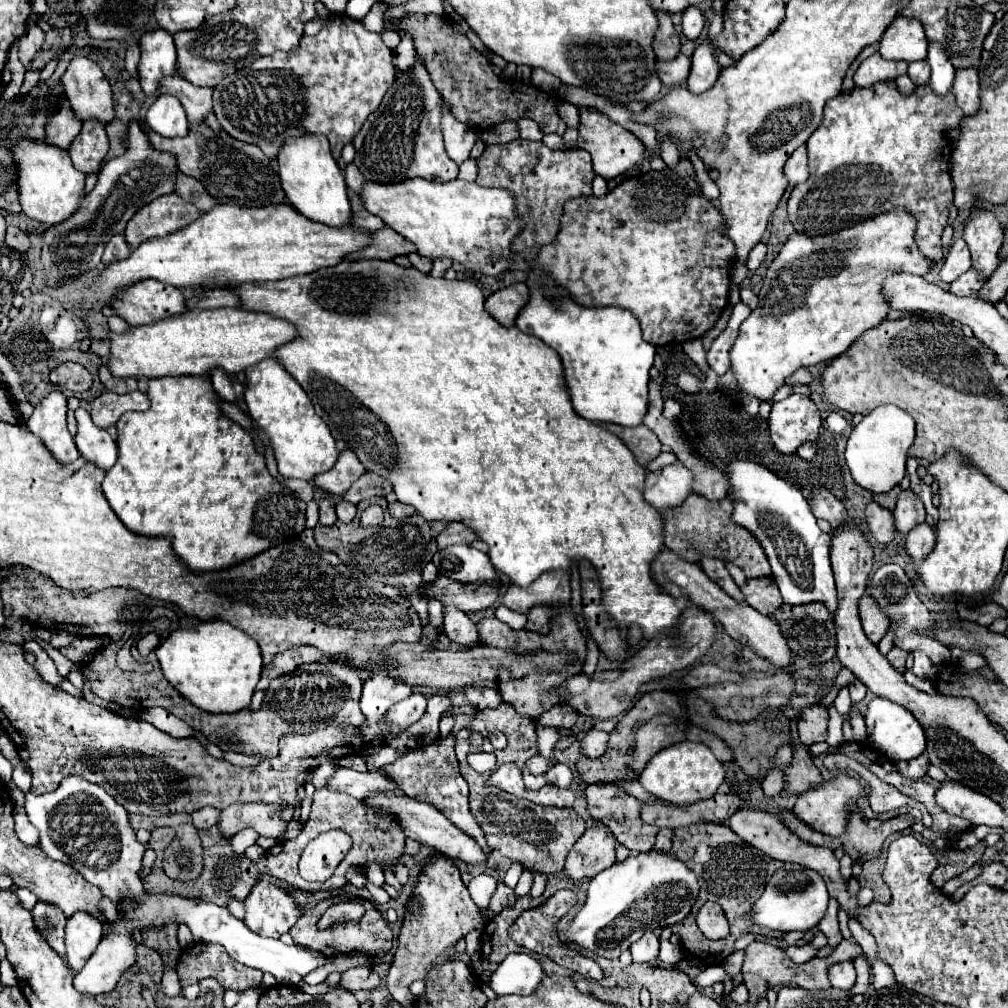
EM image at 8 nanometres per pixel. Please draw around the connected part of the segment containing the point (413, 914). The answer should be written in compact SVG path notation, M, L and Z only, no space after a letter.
M432 859L420 875L412 895L416 899L410 899L406 905L404 923L398 937L398 949L394 953L392 969L386 977L390 995L402 1005L408 1005L413 1001L408 990L408 985L412 981L426 979L430 969L436 967L438 957L446 955L446 951L452 949L468 931L486 925L486 919L480 917L476 903L472 901L466 885L460 879L458 867L454 867L450 859Z

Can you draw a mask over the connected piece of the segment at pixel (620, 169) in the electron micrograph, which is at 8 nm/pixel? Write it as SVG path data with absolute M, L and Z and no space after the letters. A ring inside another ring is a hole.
M582 107L580 109L580 137L578 137L578 147L586 149L592 155L592 165L594 165L594 173L608 179L614 179L618 175L624 175L636 167L642 165L642 155L644 155L644 145L642 141L632 135L628 129L624 129L622 125L610 121L606 115L602 115L596 109L590 107Z

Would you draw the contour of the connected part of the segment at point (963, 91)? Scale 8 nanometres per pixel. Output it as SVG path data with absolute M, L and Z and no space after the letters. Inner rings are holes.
M968 67L968 71L956 71L952 93L956 97L958 107L964 117L972 117L980 107L980 83L976 67Z

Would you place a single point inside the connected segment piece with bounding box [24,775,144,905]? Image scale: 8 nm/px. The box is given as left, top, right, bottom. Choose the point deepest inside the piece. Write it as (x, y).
(80, 824)

